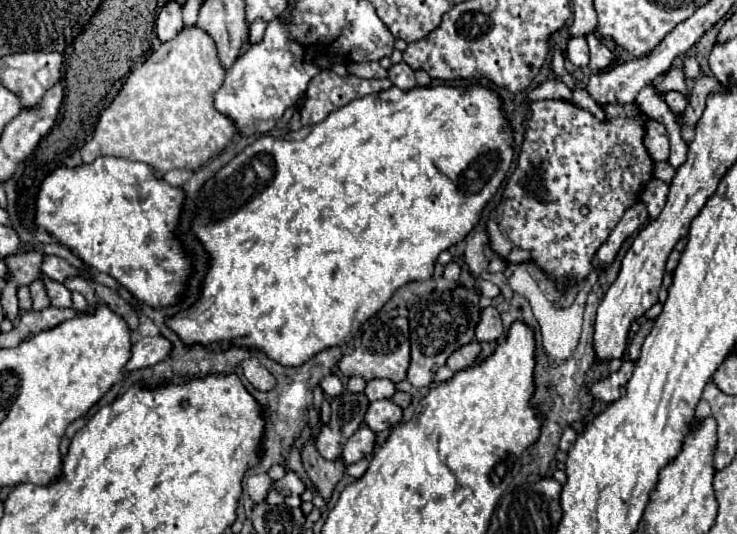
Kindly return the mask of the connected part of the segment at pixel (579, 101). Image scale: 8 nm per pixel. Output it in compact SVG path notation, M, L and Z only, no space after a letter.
M579 88L579 90L573 92L573 102L575 102L579 108L591 110L591 114L595 114L597 118L603 118L603 112L597 108L597 104L587 98L587 90L585 90L585 88Z

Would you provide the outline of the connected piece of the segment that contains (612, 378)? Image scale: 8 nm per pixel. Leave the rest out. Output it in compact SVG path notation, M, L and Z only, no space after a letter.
M623 362L623 366L617 372L611 372L607 378L595 382L589 388L593 392L593 398L601 402L615 402L615 398L623 394L623 386L627 378L631 378L631 370L633 370L633 362Z

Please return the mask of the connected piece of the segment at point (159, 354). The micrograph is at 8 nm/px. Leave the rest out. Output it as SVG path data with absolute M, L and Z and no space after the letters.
M161 336L141 338L131 348L131 358L125 364L125 372L133 372L133 370L155 366L157 362L161 362L161 360L165 360L169 356L169 350L171 350L169 340L165 340Z

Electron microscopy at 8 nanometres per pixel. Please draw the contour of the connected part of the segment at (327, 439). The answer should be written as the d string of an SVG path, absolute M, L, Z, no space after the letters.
M343 390L339 396L335 396L335 398L331 400L331 420L319 430L317 440L315 440L317 450L319 450L319 454L321 454L323 458L327 458L327 460L337 460L337 458L341 456L345 442L347 442L347 440L351 438L351 434L363 424L363 418L365 418L365 414L367 414L367 408L369 408L369 398L367 398L363 392L353 394L353 392L349 392L349 390Z

